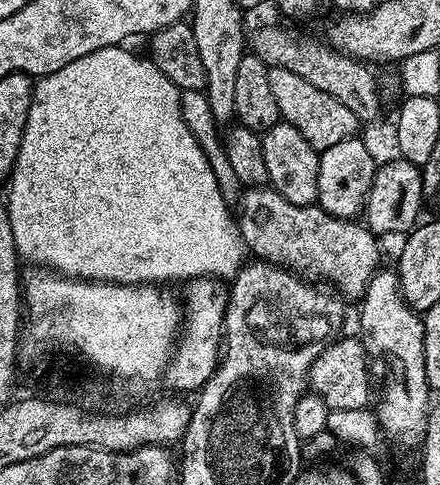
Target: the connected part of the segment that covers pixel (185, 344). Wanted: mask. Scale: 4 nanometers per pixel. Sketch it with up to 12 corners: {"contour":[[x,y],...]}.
{"contour":[[226,284],[184,287],[183,326],[163,383],[196,393],[217,371]]}

